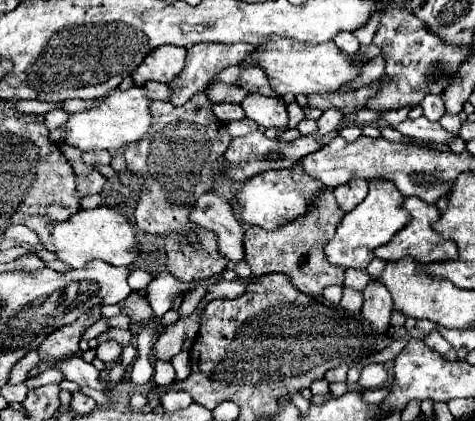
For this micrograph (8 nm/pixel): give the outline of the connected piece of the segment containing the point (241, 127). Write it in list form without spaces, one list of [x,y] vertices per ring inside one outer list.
[[[248,117],[240,119],[240,121],[230,121],[226,127],[228,127],[230,137],[244,137],[244,135],[248,135],[248,133],[258,129],[256,123],[252,123],[252,119],[248,119]]]

